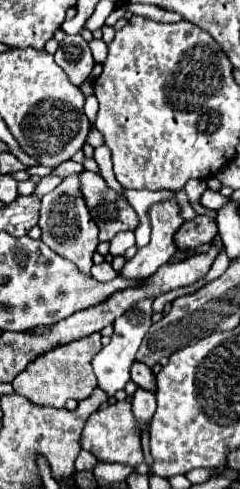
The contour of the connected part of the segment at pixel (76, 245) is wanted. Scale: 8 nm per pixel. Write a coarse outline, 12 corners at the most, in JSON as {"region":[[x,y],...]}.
{"region":[[80,178],[42,196],[44,244],[90,274],[98,228]]}

